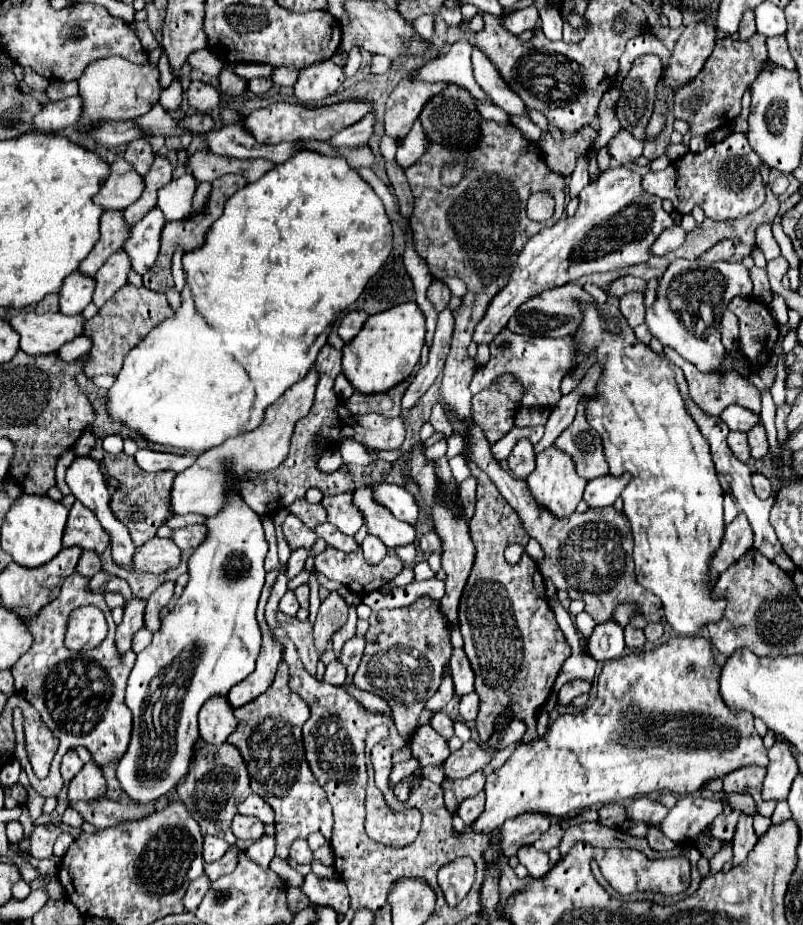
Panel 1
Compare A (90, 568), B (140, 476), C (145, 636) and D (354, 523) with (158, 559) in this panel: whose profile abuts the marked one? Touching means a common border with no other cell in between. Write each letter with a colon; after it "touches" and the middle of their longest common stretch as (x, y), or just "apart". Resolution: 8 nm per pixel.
A: apart
B: touches (146, 542)
C: apart
D: apart

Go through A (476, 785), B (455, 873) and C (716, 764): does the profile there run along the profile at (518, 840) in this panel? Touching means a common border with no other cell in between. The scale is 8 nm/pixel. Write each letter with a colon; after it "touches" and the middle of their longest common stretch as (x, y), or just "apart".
A: apart
B: apart
C: touches (524, 814)

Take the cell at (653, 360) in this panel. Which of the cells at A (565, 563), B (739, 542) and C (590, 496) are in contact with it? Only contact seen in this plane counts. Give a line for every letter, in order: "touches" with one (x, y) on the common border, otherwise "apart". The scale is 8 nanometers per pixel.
A: touches (634, 563)
B: touches (714, 555)
C: touches (621, 474)

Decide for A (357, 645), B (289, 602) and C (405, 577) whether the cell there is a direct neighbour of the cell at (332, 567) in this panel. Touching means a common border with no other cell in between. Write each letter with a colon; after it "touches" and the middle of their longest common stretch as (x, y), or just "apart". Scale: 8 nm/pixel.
A: apart
B: apart
C: touches (392, 579)

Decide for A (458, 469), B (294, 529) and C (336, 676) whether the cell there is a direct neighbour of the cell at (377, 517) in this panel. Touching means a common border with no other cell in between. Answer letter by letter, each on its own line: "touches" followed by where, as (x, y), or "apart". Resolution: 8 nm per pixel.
A: apart
B: apart
C: apart

